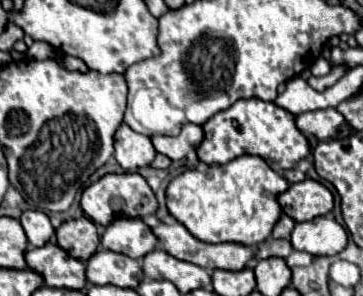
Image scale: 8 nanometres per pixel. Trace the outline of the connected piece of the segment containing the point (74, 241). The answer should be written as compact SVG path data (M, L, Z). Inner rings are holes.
M82 216L78 220L68 220L56 230L56 242L60 248L64 248L70 256L86 262L90 256L96 254L100 246L100 234L96 230L96 224Z

